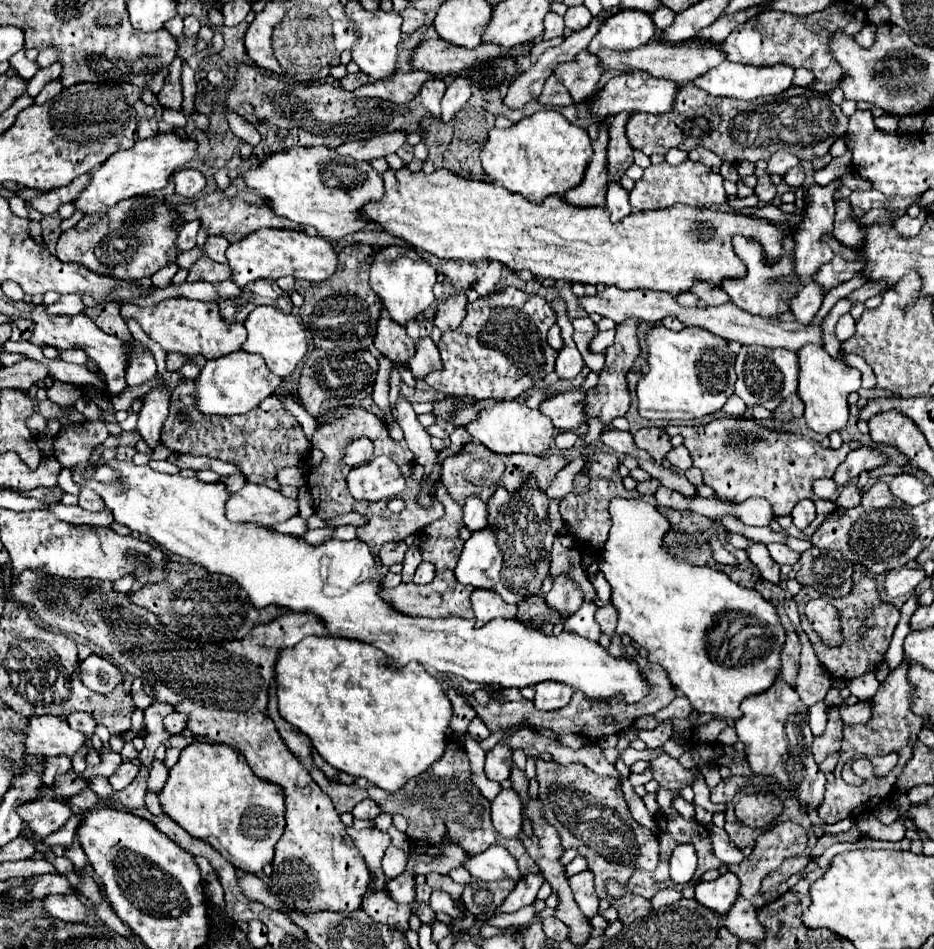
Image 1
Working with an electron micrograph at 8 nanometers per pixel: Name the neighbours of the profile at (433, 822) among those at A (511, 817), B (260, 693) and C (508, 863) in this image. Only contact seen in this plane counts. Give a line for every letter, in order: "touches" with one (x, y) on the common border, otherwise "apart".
A: touches (495, 828)
B: touches (296, 755)
C: touches (507, 851)

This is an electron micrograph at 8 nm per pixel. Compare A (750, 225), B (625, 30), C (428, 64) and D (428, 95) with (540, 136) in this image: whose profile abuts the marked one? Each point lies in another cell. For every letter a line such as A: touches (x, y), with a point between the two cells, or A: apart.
A: touches (522, 195)
B: apart
C: apart
D: apart

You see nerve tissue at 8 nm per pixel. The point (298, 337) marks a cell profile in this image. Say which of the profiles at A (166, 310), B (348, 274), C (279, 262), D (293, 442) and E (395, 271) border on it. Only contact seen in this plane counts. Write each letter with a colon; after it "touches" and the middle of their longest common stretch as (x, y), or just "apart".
A: touches (246, 334)
B: touches (302, 325)
C: apart
D: apart
E: apart

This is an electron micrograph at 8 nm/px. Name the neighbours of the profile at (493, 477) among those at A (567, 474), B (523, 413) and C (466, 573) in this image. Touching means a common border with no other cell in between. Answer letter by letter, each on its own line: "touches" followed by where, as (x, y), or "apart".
A: touches (555, 476)
B: touches (506, 453)
C: touches (519, 490)

